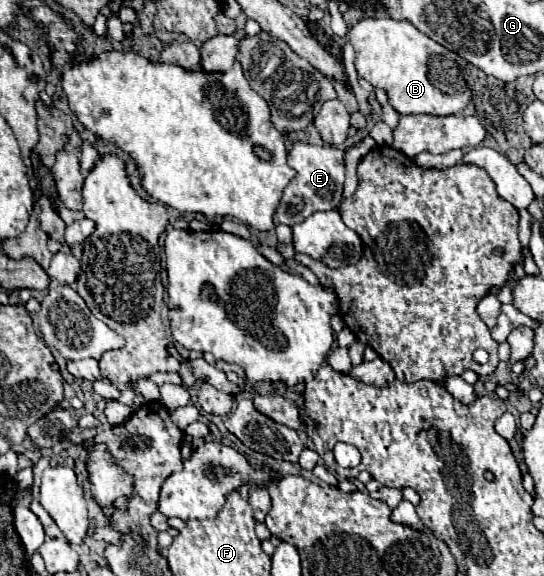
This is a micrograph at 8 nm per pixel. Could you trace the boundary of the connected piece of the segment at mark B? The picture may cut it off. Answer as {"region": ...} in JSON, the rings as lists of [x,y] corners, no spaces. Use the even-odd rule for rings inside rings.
{"region":[[[366,18],[354,24],[348,32],[348,40],[356,52],[356,70],[362,78],[366,78],[374,88],[382,88],[388,94],[388,104],[398,114],[434,114],[434,116],[450,116],[460,112],[472,96],[472,78],[466,70],[466,62],[456,54],[422,34],[410,22],[394,20],[394,18]]]}

